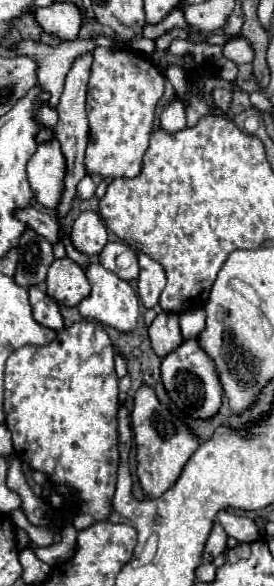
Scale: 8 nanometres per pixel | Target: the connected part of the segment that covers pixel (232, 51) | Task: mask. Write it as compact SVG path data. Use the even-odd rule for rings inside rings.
M244 38L226 42L226 44L222 46L222 54L224 54L226 60L232 60L236 66L254 60L254 50L250 48L250 44L246 44Z

